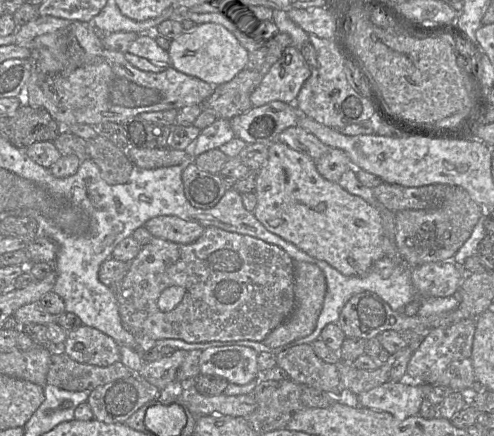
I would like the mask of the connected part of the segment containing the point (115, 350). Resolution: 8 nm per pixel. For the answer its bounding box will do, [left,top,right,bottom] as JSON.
[60,325,121,367]

